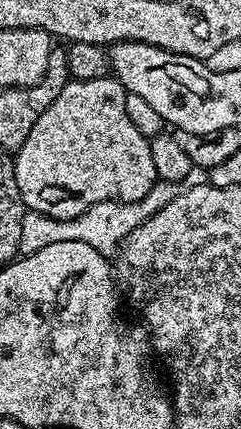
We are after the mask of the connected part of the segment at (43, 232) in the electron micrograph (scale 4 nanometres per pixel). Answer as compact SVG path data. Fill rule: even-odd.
M190 166L188 175L184 180L178 182L166 182L158 179L146 196L138 201L118 202L101 201L100 204L90 205L80 216L71 219L58 219L44 216L42 213L27 211L20 232L21 255L35 254L41 248L46 248L49 244L56 244L63 240L80 240L95 248L106 257L111 257L132 231L139 227L144 220L150 219L153 215L164 208L168 203L184 191L193 187L202 187L209 183L209 171L199 166Z

